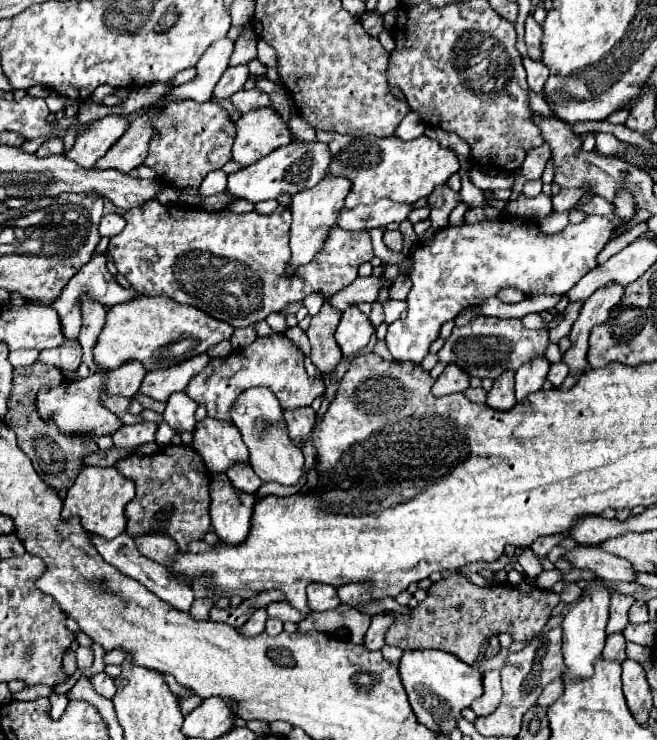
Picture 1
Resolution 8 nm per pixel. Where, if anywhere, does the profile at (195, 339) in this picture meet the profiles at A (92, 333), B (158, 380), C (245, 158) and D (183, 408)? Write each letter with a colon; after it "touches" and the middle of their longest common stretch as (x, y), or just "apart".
A: touches (96, 344)
B: touches (178, 364)
C: apart
D: apart

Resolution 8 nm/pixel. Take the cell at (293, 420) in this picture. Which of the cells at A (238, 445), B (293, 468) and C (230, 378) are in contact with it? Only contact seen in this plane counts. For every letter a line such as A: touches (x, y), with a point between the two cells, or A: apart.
A: apart
B: touches (286, 425)
C: touches (296, 408)

